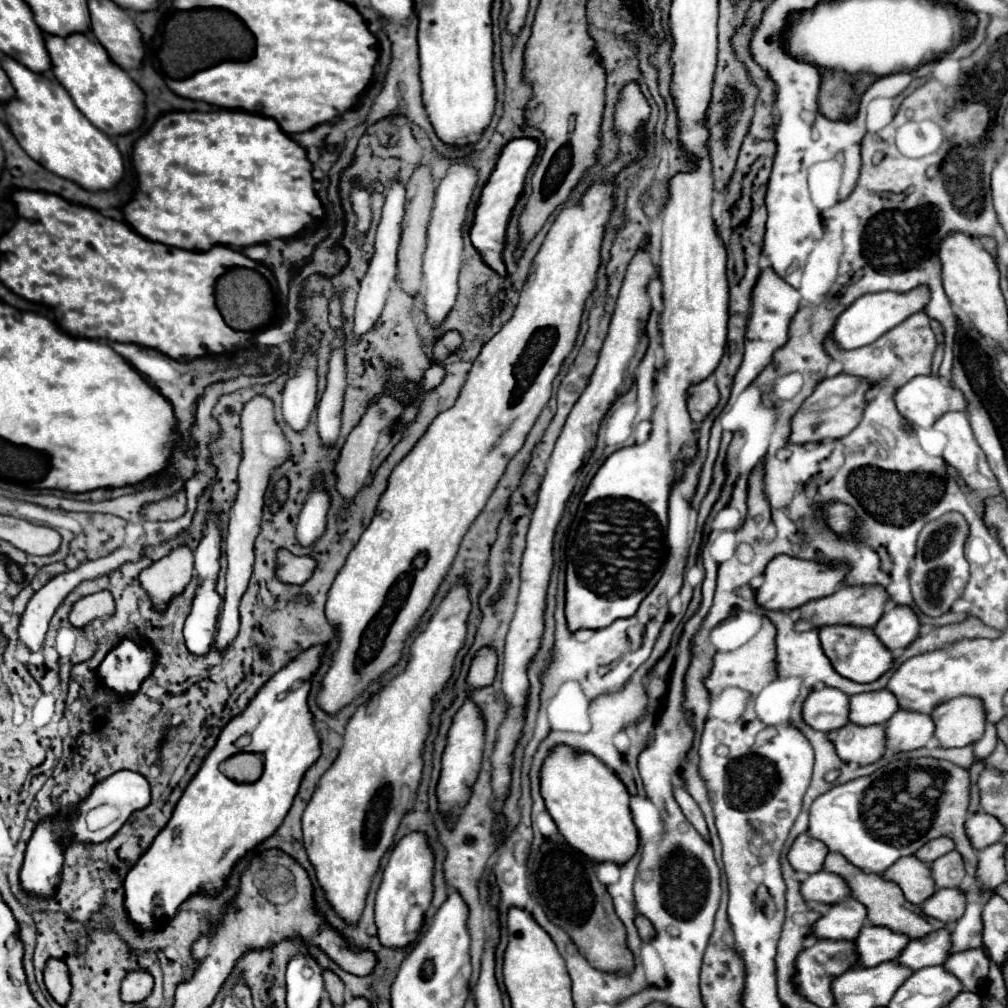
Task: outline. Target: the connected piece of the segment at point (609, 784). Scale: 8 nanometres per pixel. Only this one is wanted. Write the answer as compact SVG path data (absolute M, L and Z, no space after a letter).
M566 744L554 746L540 768L540 794L566 842L588 858L624 864L634 856L638 832L630 814L630 794L620 778L594 754Z

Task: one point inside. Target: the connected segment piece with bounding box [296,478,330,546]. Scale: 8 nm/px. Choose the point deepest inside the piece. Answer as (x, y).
(312, 522)

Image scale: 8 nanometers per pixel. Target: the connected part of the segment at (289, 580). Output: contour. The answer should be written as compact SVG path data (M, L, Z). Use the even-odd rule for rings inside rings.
M286 548L276 552L276 576L284 584L304 584L316 570L312 556L296 556Z

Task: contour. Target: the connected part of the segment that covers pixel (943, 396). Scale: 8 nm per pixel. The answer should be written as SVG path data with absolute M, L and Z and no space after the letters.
M916 376L894 392L894 404L898 412L920 428L932 428L932 424L952 408L966 410L964 398L956 388L944 386L934 376Z

